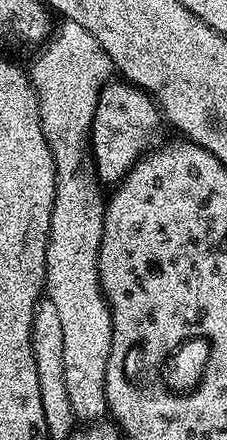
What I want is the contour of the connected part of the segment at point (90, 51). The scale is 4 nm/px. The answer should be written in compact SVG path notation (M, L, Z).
M66 19L56 25L55 35L36 56L37 61L31 67L31 79L39 102L43 138L47 138L47 146L51 146L51 158L55 162L55 202L51 210L51 230L47 242L44 295L55 302L63 322L63 375L67 381L67 395L71 397L71 410L78 421L89 422L98 415L96 404L105 399L105 375L113 341L113 319L105 295L101 293L97 273L106 203L103 196L101 200L102 187L87 163L87 141L99 94L110 83L112 76L109 75L114 75L115 69L111 58L107 58L107 50L103 50L103 46L99 46L99 42L95 42L95 38L91 38L91 34L79 26L79 22Z

